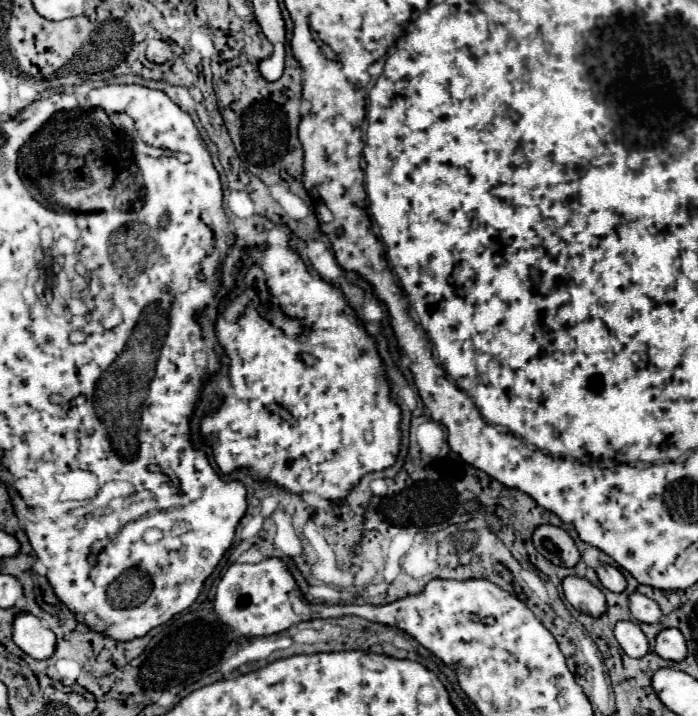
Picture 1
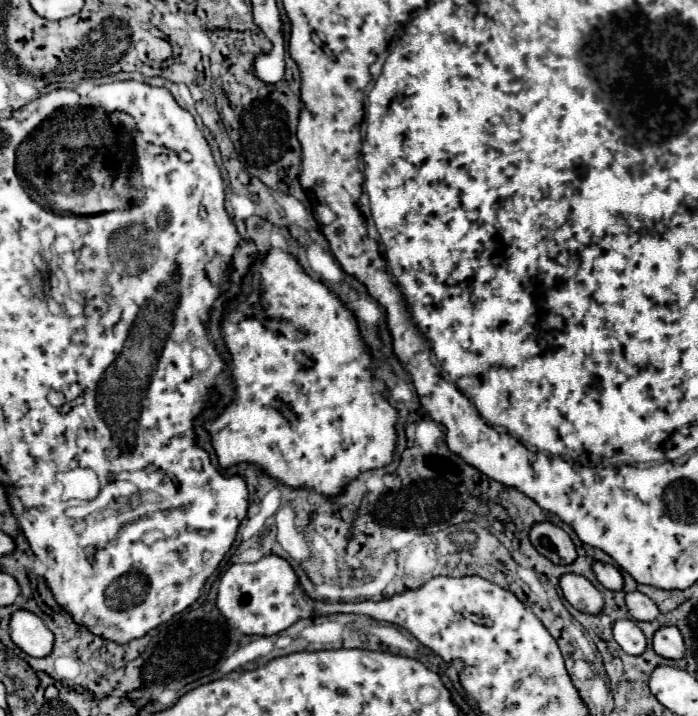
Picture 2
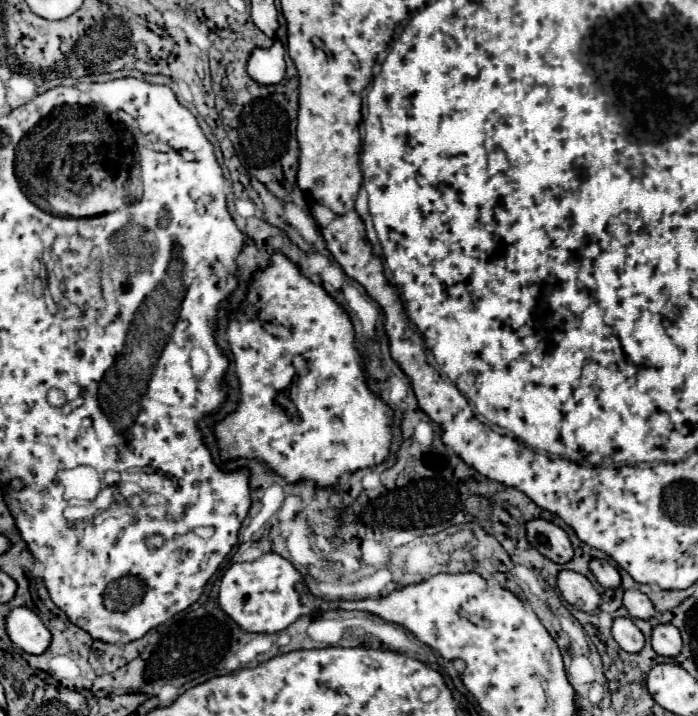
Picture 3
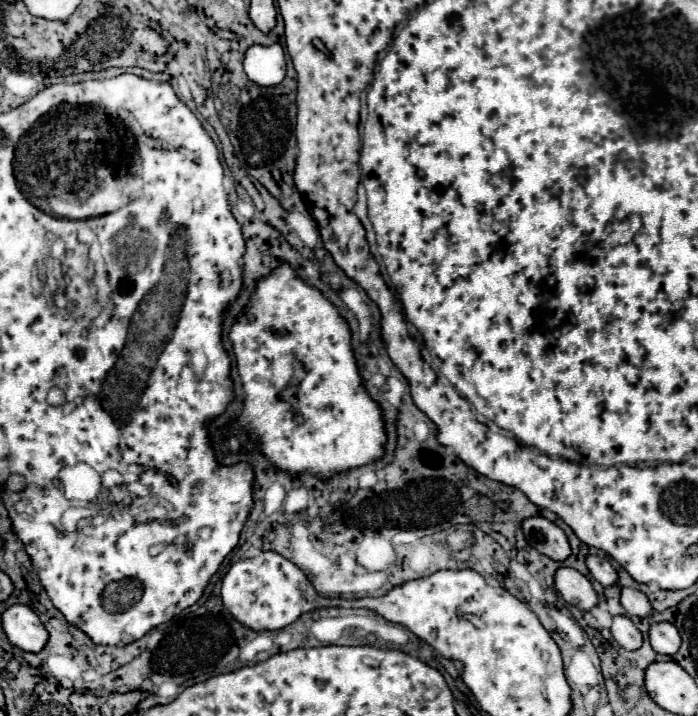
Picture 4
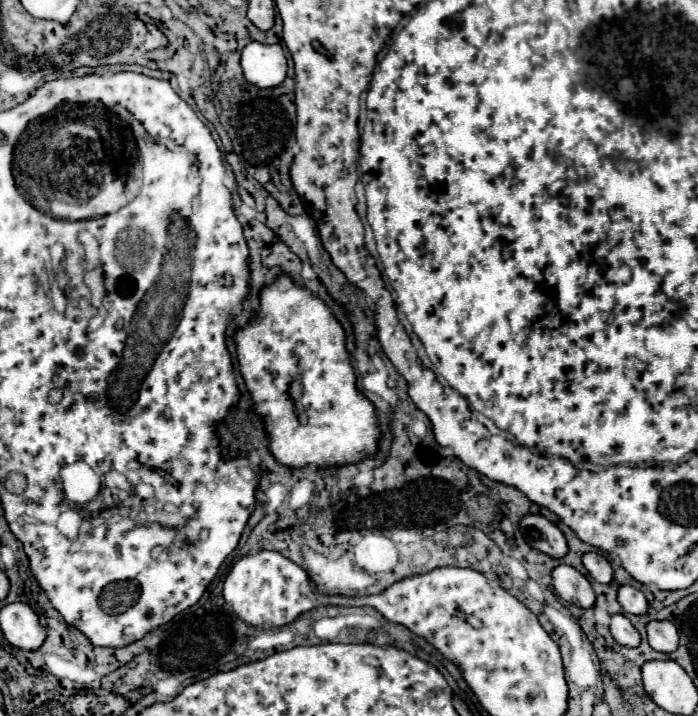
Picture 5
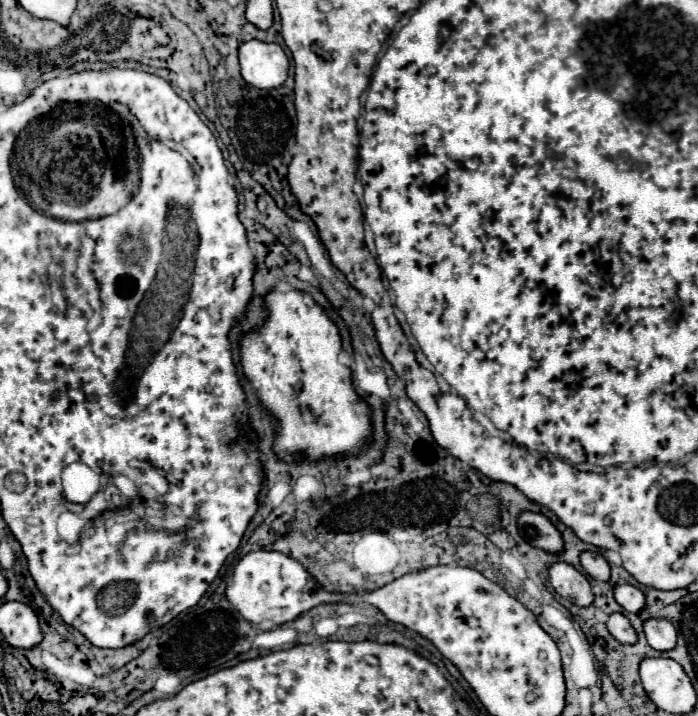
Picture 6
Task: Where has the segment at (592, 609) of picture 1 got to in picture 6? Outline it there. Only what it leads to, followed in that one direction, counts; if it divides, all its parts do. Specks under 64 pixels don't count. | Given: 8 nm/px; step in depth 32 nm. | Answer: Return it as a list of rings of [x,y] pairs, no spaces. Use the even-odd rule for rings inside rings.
[[[556,562],[550,566],[550,584],[562,598],[570,600],[576,606],[586,608],[594,602],[588,578],[566,562]]]

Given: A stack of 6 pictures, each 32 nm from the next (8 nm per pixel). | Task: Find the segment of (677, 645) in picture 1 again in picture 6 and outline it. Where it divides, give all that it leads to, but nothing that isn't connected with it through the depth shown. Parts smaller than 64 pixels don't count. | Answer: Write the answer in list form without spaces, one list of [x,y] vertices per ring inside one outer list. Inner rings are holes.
[[[646,620],[644,622],[644,632],[646,632],[648,644],[654,650],[668,652],[676,646],[678,634],[676,634],[676,628],[670,620]]]

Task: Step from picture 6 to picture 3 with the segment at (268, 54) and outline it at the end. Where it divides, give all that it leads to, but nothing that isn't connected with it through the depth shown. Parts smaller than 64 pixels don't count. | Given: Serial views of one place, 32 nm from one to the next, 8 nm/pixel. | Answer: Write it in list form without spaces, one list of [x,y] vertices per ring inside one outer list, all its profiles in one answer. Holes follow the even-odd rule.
[[[274,36],[274,43],[269,49],[253,50],[246,70],[260,84],[278,84],[285,77],[285,48]]]

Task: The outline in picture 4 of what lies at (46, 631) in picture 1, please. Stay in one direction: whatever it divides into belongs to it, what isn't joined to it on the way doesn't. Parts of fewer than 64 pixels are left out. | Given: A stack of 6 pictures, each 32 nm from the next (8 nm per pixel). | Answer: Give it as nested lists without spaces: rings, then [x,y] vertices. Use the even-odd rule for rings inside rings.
[[[24,604],[10,606],[2,614],[2,626],[8,640],[26,652],[40,652],[50,638],[36,612]]]

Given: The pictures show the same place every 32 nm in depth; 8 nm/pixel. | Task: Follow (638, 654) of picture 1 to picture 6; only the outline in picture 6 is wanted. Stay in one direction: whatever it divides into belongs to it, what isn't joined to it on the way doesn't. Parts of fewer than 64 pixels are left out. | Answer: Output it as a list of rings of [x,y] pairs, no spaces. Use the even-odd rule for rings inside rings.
[[[620,612],[610,614],[608,618],[608,632],[620,642],[620,644],[636,644],[638,642],[638,634],[636,630],[630,626],[628,618]]]

